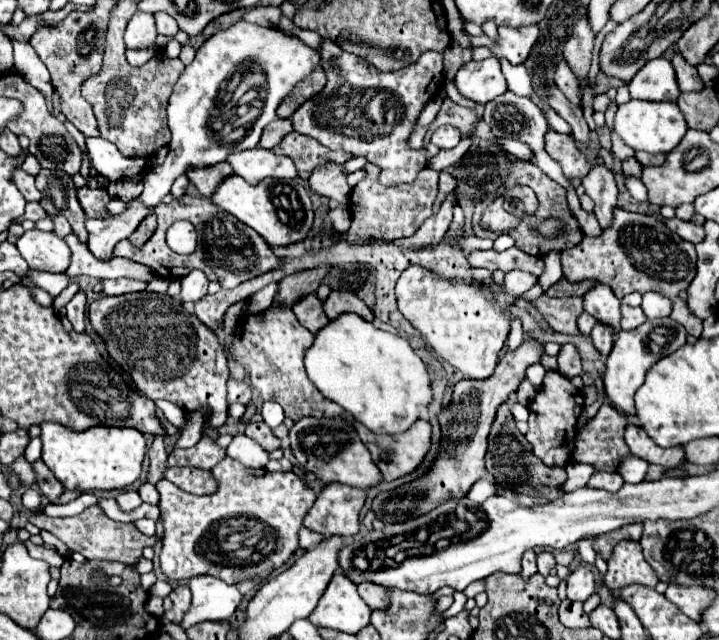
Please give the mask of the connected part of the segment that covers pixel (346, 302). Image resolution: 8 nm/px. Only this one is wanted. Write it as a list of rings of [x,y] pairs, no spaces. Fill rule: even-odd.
[[[332,290],[328,294],[328,298],[324,300],[324,310],[326,310],[330,320],[340,316],[342,312],[356,312],[356,314],[360,314],[366,320],[374,318],[372,310],[366,306],[366,302],[362,298],[358,298],[352,292],[344,292],[344,290]]]

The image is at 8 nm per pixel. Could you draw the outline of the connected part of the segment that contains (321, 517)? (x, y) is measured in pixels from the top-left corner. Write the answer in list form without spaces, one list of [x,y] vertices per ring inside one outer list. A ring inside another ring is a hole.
[[[332,482],[332,486],[324,486],[322,492],[318,494],[312,510],[306,514],[304,518],[304,526],[314,530],[314,532],[320,532],[324,534],[326,538],[328,536],[354,536],[358,534],[358,514],[360,514],[360,508],[364,506],[364,500],[366,500],[366,490],[352,490],[350,486],[340,486],[338,482]]]

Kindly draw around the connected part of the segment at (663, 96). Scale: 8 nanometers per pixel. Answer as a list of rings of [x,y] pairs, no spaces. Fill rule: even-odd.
[[[654,58],[644,68],[640,68],[628,88],[632,98],[656,102],[676,102],[680,94],[674,68],[666,58]]]

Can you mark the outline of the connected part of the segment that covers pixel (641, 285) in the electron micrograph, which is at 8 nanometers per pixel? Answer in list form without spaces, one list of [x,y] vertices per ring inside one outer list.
[[[614,210],[614,222],[598,238],[584,236],[580,244],[572,250],[562,252],[562,270],[570,282],[584,278],[598,280],[608,284],[616,298],[624,298],[630,292],[658,292],[672,298],[670,318],[680,322],[688,334],[700,336],[702,320],[694,314],[688,314],[686,300],[680,298],[680,292],[686,290],[696,276],[696,250],[694,244],[666,232],[664,222],[654,220],[646,214],[632,214],[626,210]]]

